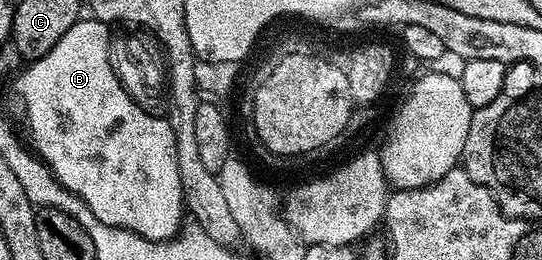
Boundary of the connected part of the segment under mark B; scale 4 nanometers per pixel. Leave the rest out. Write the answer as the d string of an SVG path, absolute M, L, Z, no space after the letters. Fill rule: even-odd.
M85 18L78 20L75 26L71 26L71 30L67 30L67 34L63 34L63 38L59 38L59 42L55 42L55 46L46 56L34 60L28 65L29 73L27 73L28 68L24 73L24 76L26 75L25 112L29 115L29 132L33 135L34 145L32 144L32 147L35 149L36 155L44 160L46 166L52 168L53 172L57 175L57 181L67 190L74 192L88 206L91 214L95 218L99 218L99 222L103 222L107 226L126 228L148 240L172 239L182 227L182 225L180 226L181 214L183 216L179 168L176 166L175 136L166 130L165 124L150 122L149 116L135 114L135 110L131 106L127 106L129 100L124 100L117 93L117 84L111 82L109 67L103 66L103 60L107 57L107 52L103 48L103 32L106 30L106 25L100 22L88 24L87 20Z

